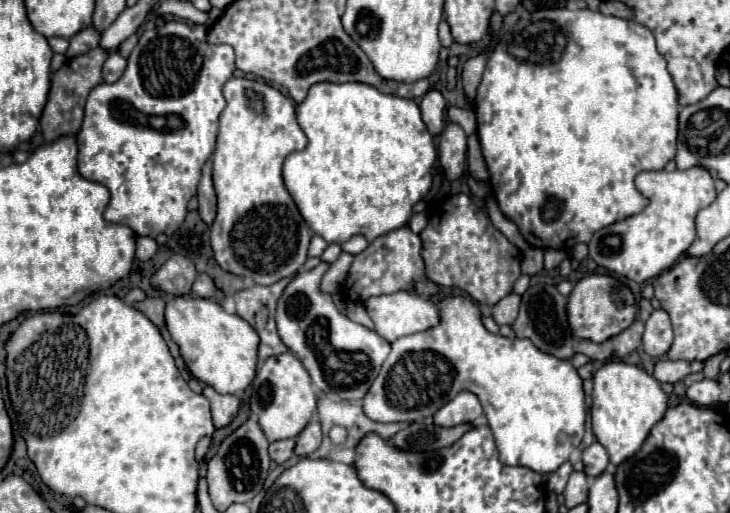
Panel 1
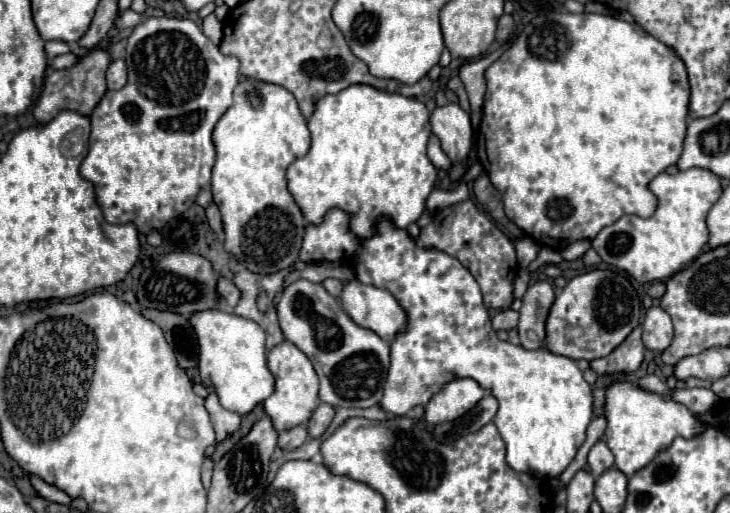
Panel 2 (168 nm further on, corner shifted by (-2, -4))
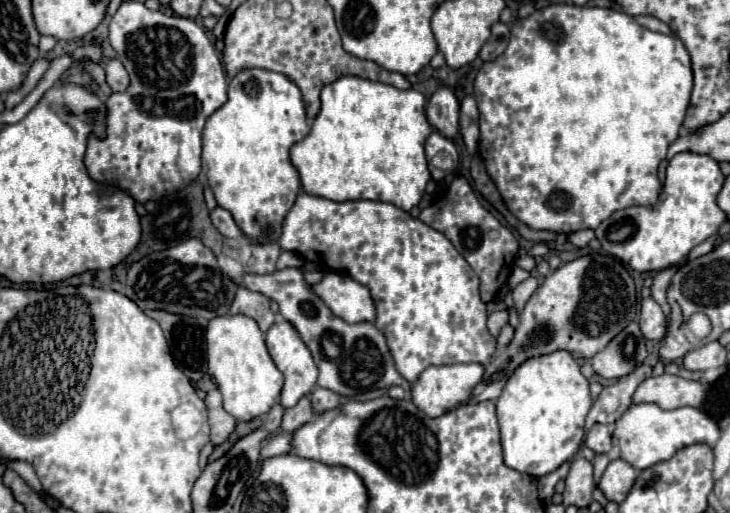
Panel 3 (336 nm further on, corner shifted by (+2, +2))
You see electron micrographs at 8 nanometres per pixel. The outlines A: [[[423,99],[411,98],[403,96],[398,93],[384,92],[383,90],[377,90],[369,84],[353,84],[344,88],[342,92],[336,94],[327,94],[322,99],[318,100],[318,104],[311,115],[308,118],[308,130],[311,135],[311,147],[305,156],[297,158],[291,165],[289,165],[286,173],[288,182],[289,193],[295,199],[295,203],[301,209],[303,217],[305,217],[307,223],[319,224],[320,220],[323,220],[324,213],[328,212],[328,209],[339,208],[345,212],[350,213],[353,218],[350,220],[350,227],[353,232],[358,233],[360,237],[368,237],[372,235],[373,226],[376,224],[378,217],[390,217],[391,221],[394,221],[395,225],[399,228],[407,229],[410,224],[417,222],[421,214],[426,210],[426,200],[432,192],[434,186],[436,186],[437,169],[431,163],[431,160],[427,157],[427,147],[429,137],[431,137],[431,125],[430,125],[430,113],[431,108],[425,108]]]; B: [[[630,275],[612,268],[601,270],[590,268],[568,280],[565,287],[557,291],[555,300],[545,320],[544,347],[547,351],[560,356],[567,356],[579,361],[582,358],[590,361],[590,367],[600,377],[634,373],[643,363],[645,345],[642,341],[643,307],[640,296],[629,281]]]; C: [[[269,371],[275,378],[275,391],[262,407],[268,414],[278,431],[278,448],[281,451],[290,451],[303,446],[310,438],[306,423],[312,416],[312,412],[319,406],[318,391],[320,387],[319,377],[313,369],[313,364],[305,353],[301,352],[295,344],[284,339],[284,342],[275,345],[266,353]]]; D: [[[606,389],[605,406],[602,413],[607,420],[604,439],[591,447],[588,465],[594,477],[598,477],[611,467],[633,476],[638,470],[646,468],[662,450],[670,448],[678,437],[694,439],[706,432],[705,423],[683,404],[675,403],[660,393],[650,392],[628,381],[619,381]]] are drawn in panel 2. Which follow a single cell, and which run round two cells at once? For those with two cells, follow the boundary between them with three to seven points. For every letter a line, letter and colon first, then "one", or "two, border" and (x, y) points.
A: one
B: two, border (640, 324), (608, 355), (590, 361)
C: two, border (305, 425), (299, 423), (278, 431)
D: two, border (604, 438), (604, 442), (612, 453), (614, 466)

